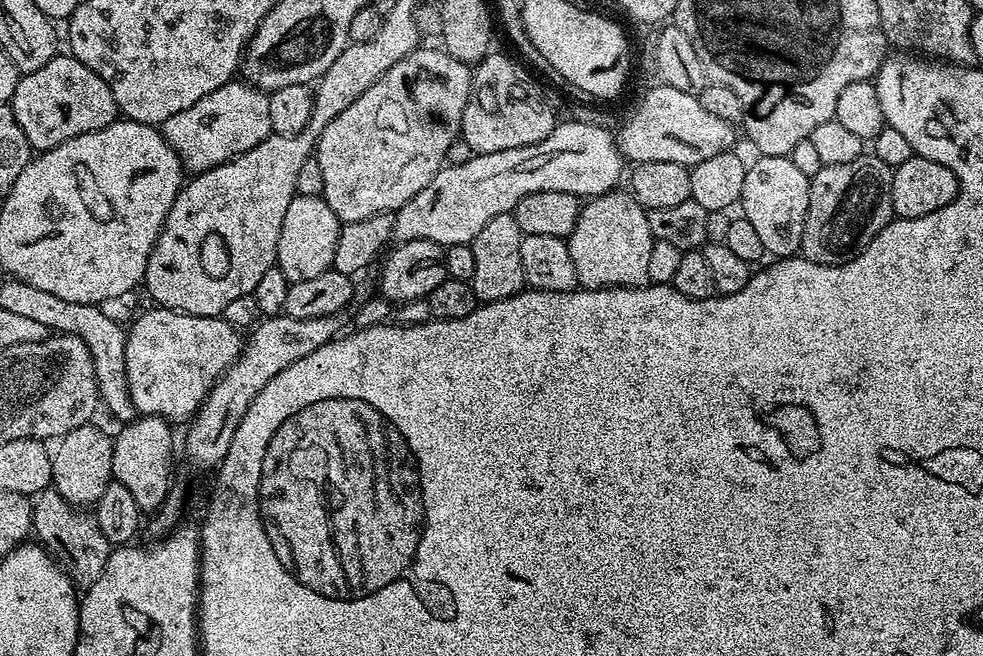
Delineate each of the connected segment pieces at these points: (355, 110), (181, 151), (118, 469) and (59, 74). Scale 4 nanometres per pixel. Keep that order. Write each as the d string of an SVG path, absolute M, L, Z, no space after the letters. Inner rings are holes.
M417 46L410 54L406 54L406 58L402 58L402 62L394 62L394 66L390 66L390 70L386 70L386 74L382 74L382 78L378 78L378 82L374 82L374 86L370 86L370 90L366 90L366 94L361 94L347 110L342 110L342 114L338 114L338 118L334 118L334 122L330 122L330 126L326 126L322 130L320 141L316 143L314 159L318 162L318 166L322 166L324 201L328 203L330 210L334 210L334 214L340 219L341 224L358 222L362 218L370 218L379 212L395 213L396 209L401 208L406 202L410 202L410 198L414 198L414 194L418 194L418 190L422 190L422 186L426 186L426 182L430 182L430 178L434 178L434 174L440 172L448 160L450 146L457 143L462 126L462 114L466 110L468 99L472 97L473 69L467 63L459 61L458 58L445 51L443 47L424 47Z
M229 82L218 86L214 94L206 94L194 106L174 114L174 118L166 118L162 126L164 139L168 141L173 150L178 154L181 165L189 173L205 172L207 168L213 168L219 164L224 164L228 160L233 160L235 156L240 156L246 150L258 146L267 136L273 135L272 123L270 122L270 102L268 101L269 93L263 88L255 88L247 82Z
M142 416L127 421L120 433L115 433L112 445L112 474L115 483L126 486L138 502L141 513L152 514L168 497L172 480L172 428L160 416Z
M57 54L33 72L21 75L14 90L10 107L22 134L26 134L28 144L37 153L50 150L78 134L90 134L110 126L118 119L118 109L110 86L101 76L94 74L90 66L78 62L71 54Z

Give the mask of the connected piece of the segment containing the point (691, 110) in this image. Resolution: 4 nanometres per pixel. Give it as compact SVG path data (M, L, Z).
M657 83L640 100L640 105L632 112L632 117L625 122L618 132L620 155L633 165L646 162L678 162L689 166L698 162L706 162L706 158L714 158L714 154L722 154L733 147L733 125L727 124L722 118L710 114L702 106L699 96L691 96L682 90L674 90L674 86Z

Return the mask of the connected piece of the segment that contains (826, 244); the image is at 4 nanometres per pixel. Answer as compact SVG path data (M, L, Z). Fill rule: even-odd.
M865 154L842 166L824 166L811 176L808 182L810 206L806 210L806 230L802 230L800 243L804 259L819 264L844 264L892 223L892 170L882 158Z

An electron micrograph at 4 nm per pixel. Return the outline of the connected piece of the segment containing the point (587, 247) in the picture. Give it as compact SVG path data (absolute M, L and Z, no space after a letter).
M627 191L593 196L581 207L578 222L566 238L574 270L586 288L642 288L649 283L652 235L648 213Z

